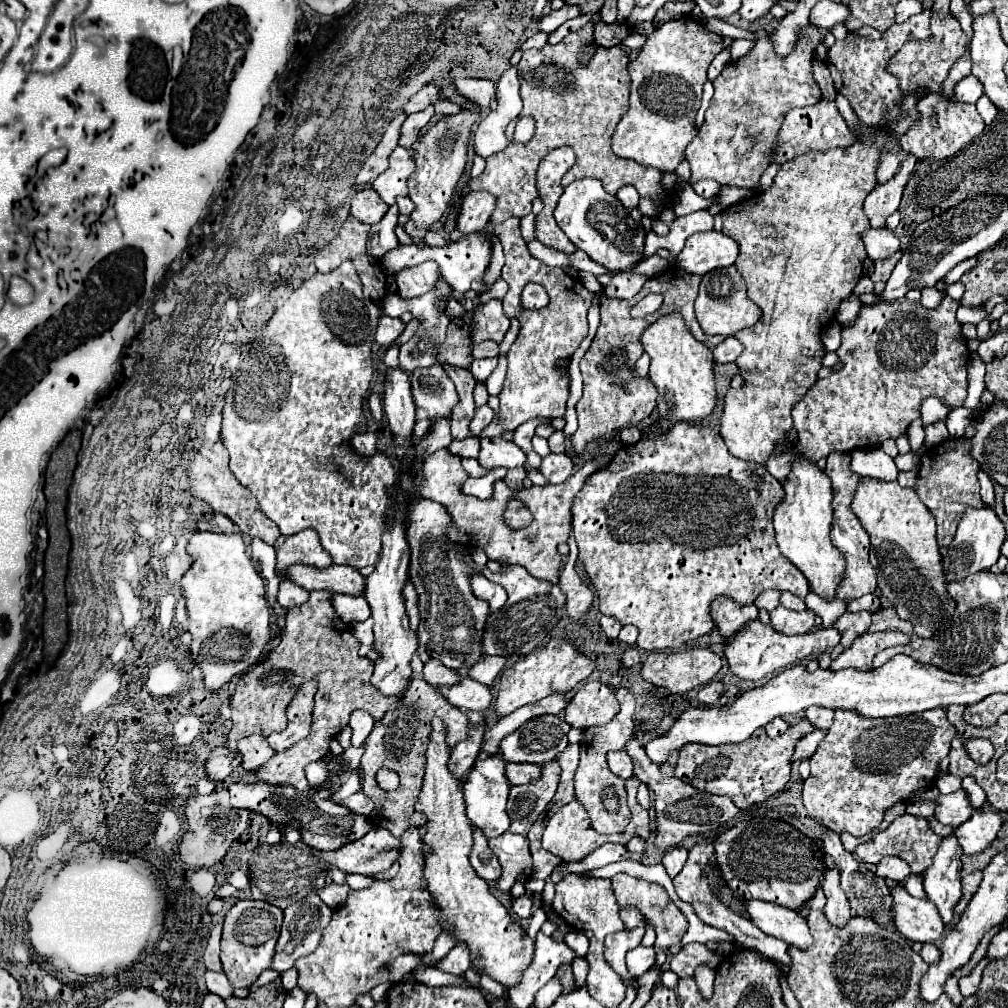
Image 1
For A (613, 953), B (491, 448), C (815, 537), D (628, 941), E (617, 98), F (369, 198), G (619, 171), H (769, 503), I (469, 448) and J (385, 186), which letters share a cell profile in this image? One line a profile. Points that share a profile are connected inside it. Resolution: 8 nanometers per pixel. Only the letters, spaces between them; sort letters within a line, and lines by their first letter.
A D
B
C
E G
F
H
I
J

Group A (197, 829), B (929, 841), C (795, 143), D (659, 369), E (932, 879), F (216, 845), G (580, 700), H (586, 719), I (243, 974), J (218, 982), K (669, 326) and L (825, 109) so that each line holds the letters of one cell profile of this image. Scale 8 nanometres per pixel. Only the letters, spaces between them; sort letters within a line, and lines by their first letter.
A F
B
C L
D K
E
G H
I
J

